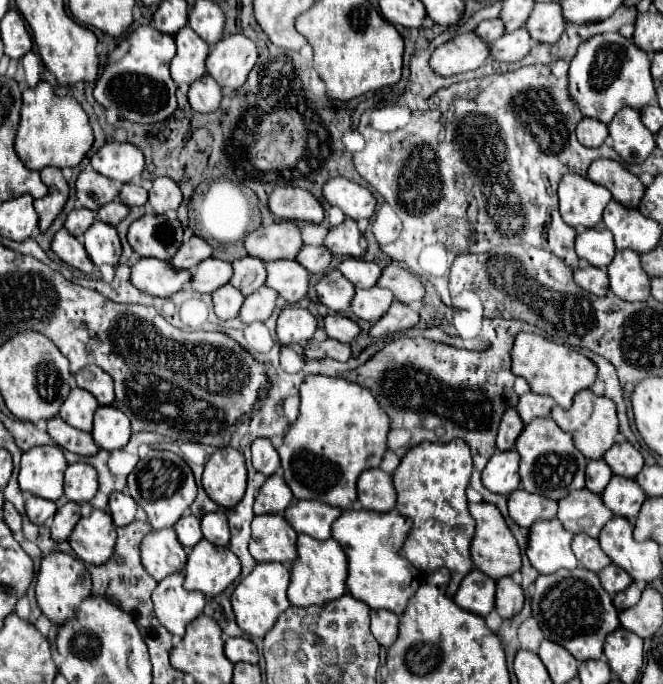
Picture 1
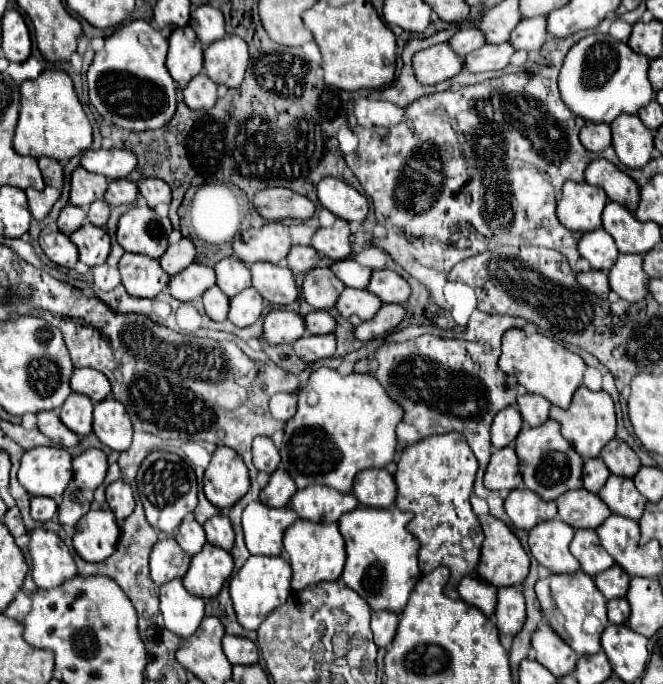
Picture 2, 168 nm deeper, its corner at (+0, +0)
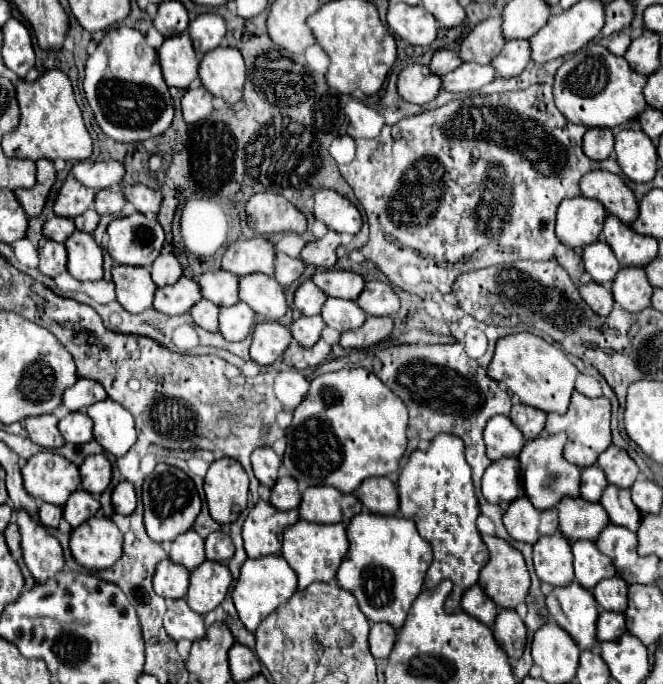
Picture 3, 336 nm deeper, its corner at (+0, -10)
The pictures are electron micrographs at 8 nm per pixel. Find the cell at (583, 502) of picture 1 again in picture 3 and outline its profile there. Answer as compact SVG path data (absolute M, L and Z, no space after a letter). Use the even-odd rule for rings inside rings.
M564 497L556 505L560 513L560 533L568 541L596 541L600 531L610 523L606 509L600 503L590 503L582 497Z

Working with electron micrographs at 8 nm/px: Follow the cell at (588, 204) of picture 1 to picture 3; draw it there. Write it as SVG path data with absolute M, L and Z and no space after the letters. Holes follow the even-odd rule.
M572 197L560 203L556 217L556 237L568 249L584 249L586 245L600 239L604 207L586 197Z

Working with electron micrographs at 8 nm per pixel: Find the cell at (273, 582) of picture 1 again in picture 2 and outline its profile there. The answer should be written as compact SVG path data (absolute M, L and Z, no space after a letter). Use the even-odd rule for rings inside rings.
M250 557L246 565L232 577L230 581L230 597L234 603L234 611L238 623L244 629L258 629L258 625L274 611L278 605L284 605L290 595L290 579L292 569L282 557Z

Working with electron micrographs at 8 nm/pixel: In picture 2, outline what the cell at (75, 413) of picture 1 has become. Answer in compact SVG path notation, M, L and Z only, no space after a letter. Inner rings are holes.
M72 393L60 409L60 419L70 431L86 437L88 433L92 433L92 409L94 403L90 401L90 397Z

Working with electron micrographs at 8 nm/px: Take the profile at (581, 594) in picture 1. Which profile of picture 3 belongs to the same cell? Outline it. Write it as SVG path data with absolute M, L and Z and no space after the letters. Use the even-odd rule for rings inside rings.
M572 581L566 587L556 587L546 597L546 607L556 623L570 633L580 649L592 649L596 643L598 607L590 591Z

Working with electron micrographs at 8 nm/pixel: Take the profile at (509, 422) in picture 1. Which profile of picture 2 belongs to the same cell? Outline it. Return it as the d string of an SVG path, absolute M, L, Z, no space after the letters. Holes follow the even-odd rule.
M514 407L502 409L492 423L492 445L494 445L494 449L502 449L502 447L512 445L522 427L524 427L524 421L522 421L518 409L514 409Z

